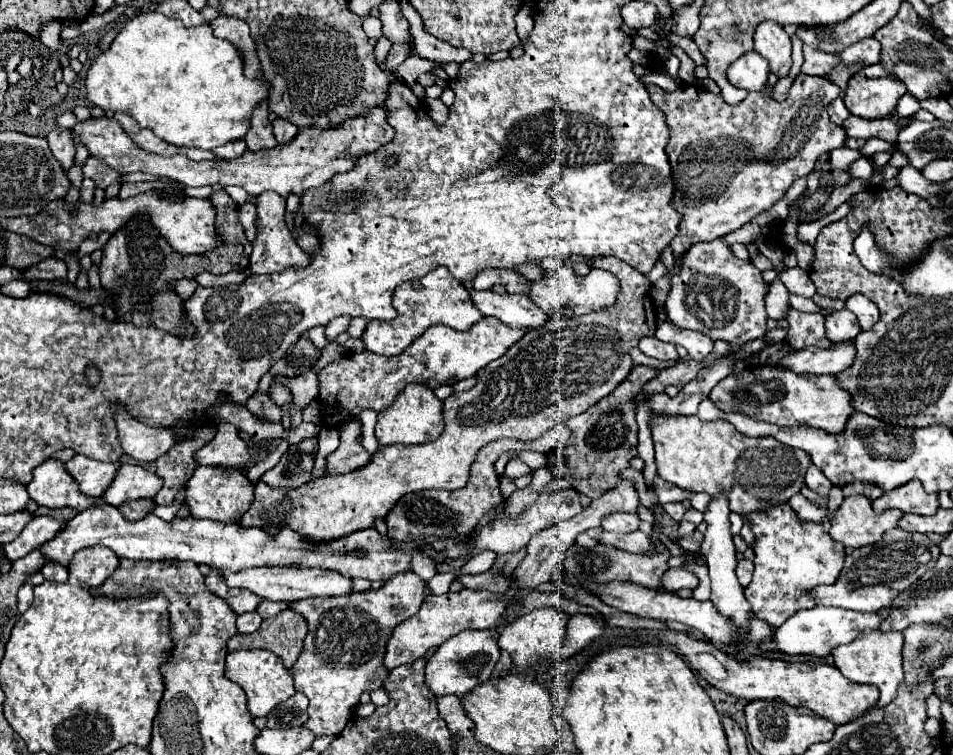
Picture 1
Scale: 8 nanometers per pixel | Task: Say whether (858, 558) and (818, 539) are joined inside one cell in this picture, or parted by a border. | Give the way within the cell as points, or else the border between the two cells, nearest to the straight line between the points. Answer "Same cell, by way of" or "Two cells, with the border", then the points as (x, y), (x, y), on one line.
Two cells, with the border (812, 605), (810, 596), (807, 594), (808, 590), (819, 585), (835, 583), (841, 569), (844, 567), (847, 551)

